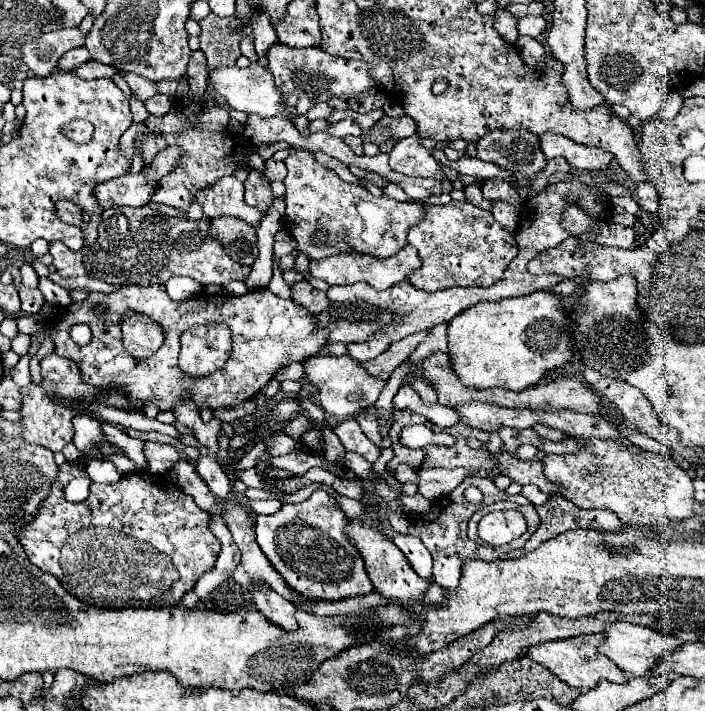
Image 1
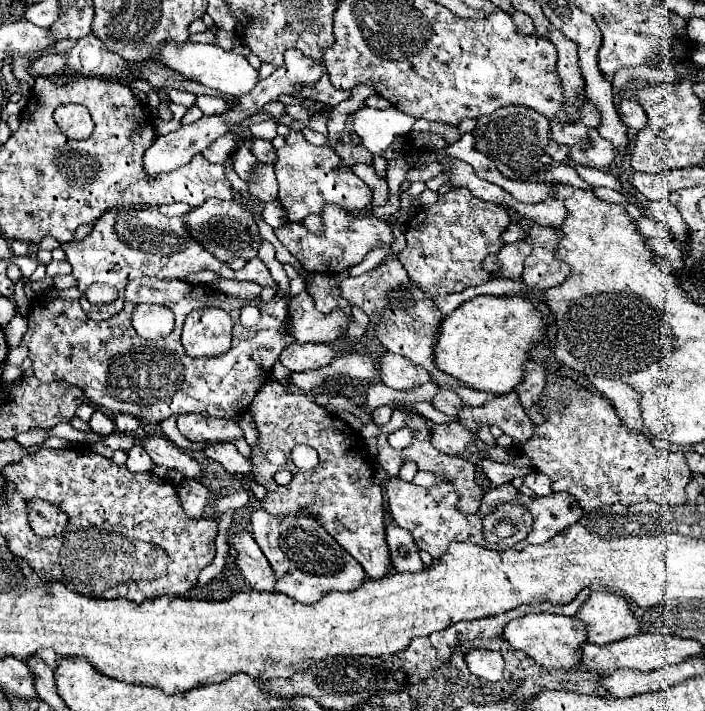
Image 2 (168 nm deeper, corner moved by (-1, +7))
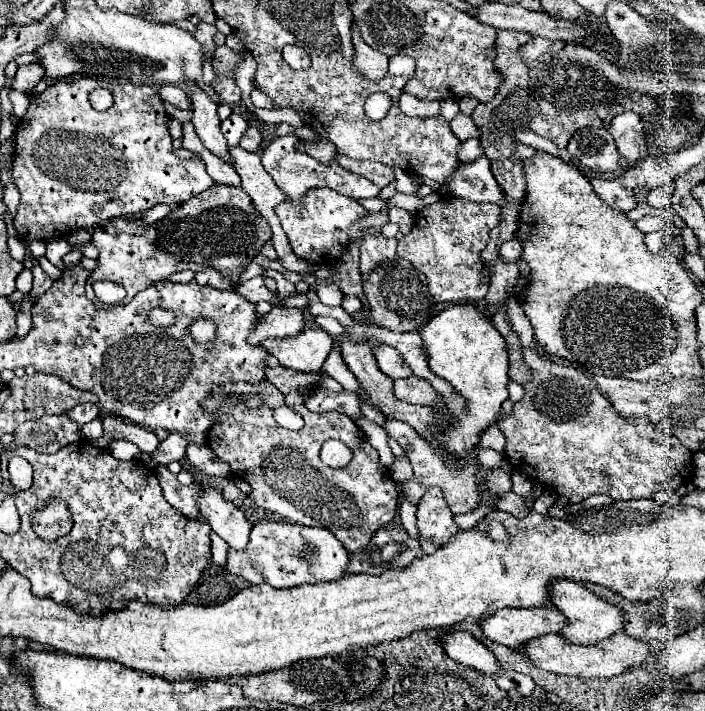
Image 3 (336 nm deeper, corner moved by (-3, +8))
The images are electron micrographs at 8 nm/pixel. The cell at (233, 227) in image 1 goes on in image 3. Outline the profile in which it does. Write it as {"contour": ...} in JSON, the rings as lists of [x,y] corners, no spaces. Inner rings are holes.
{"contour":[[[214,184],[208,192],[194,196],[188,204],[172,208],[168,216],[156,222],[156,232],[160,232],[160,248],[180,256],[184,262],[204,264],[222,274],[222,278],[238,288],[242,268],[260,254],[266,240],[270,240],[268,222],[256,212],[252,200],[242,188]]]}

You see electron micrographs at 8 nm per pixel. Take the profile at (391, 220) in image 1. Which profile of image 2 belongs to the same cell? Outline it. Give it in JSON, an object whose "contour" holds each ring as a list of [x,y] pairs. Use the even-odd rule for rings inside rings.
{"contour":[[[292,131],[286,137],[284,147],[278,149],[276,153],[278,153],[278,161],[274,165],[274,171],[280,185],[278,201],[286,209],[288,221],[302,223],[308,215],[322,215],[322,209],[328,203],[340,205],[346,211],[366,209],[372,203],[370,187],[338,161],[334,149],[310,145],[304,139],[304,135]]]}

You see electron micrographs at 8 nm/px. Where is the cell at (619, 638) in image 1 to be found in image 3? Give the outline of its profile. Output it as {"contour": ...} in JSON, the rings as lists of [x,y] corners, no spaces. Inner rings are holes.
{"contour":[[[554,578],[548,584],[548,588],[550,588],[550,594],[548,594],[550,604],[556,610],[560,610],[566,616],[566,620],[568,620],[568,624],[558,632],[560,636],[564,636],[564,640],[568,640],[572,644],[594,644],[596,640],[612,636],[612,634],[616,634],[618,630],[624,628],[620,608],[596,598],[582,584],[566,580],[566,578]]]}

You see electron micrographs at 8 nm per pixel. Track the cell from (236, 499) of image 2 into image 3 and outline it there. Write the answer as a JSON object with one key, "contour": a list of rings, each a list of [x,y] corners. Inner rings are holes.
{"contour":[[[158,468],[156,476],[160,480],[160,486],[164,490],[164,498],[176,508],[180,510],[186,518],[194,520],[196,516],[200,516],[198,508],[196,508],[196,500],[198,500],[198,488],[194,484],[190,486],[182,486],[176,476],[168,470],[168,468]]]}

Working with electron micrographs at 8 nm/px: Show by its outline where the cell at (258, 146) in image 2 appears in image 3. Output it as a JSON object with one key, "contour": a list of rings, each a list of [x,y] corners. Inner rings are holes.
{"contour":[[[248,126],[248,130],[240,138],[240,146],[244,150],[248,150],[248,152],[256,152],[256,148],[260,146],[260,142],[262,142],[262,136],[260,136],[260,132],[258,132],[256,126]]]}

